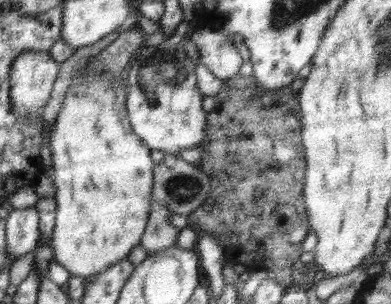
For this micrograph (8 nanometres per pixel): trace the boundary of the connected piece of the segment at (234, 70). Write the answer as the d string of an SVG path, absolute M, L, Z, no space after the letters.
M195 29L190 38L197 45L200 61L214 77L227 81L228 78L238 76L243 62L232 39L209 29Z

